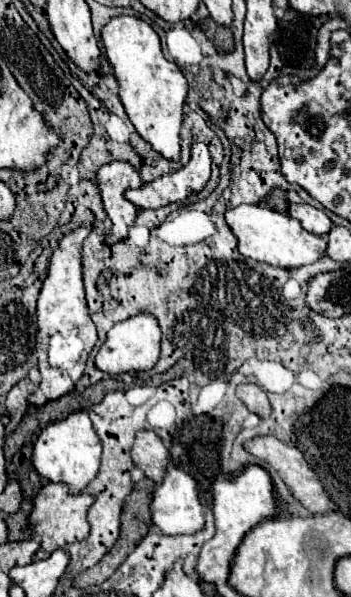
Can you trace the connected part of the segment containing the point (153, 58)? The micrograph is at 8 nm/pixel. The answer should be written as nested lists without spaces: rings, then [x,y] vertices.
[[[117,16],[103,28],[103,44],[113,74],[119,80],[119,96],[125,112],[141,138],[153,146],[163,158],[179,162],[181,158],[181,124],[187,98],[187,80],[177,64],[169,62],[161,52],[157,32],[135,16]]]

